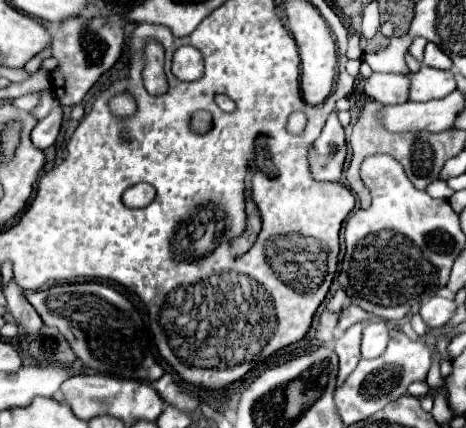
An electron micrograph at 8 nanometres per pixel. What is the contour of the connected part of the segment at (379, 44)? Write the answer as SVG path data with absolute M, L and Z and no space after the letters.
M374 36L372 40L366 40L366 38L362 38L362 50L364 52L378 52L378 50L382 50L382 48L386 48L388 46L388 40L386 38L378 38L378 36Z

